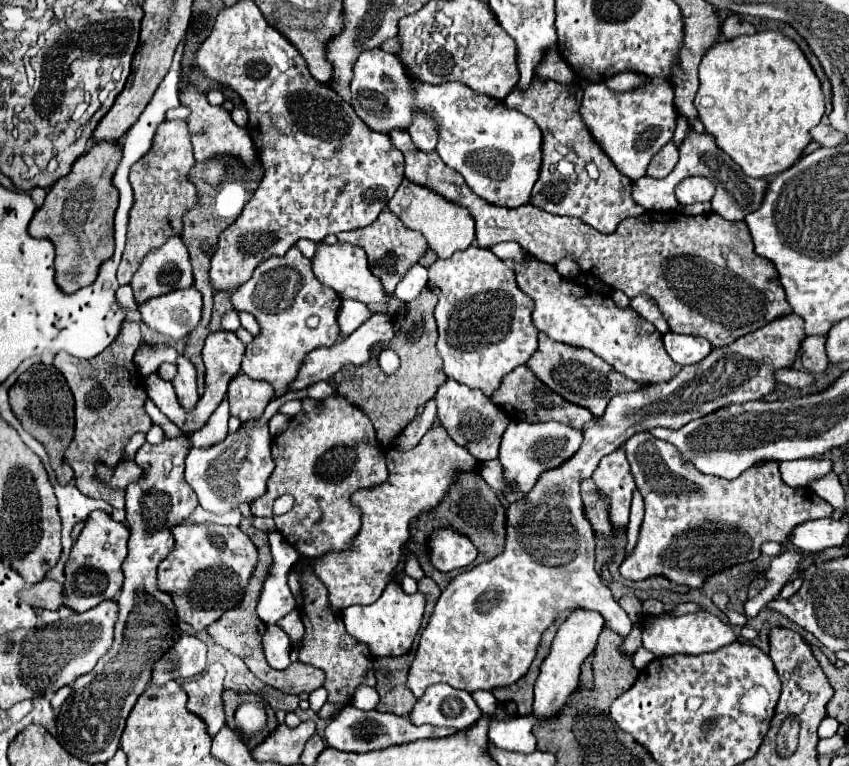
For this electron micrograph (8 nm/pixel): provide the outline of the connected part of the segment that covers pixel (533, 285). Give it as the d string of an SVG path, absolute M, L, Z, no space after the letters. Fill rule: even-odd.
M530 258L528 266L516 266L518 288L534 300L532 324L556 342L592 350L614 370L640 384L668 382L680 372L680 364L672 362L664 350L662 334L632 308L618 308L608 294L596 288L582 290L570 278L562 278L552 266Z

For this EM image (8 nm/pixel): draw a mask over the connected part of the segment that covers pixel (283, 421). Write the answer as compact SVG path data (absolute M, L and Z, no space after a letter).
M282 412L274 414L274 416L270 418L270 422L268 422L270 436L272 436L272 438L280 436L280 432L284 432L284 428L288 428L288 420L290 420L290 416L288 416L288 414L282 414Z

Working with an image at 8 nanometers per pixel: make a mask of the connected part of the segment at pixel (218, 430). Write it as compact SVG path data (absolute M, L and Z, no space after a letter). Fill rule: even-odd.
M224 398L222 404L212 412L208 422L202 426L202 430L198 430L198 432L194 432L189 436L191 443L194 446L208 448L208 446L220 442L222 438L226 438L226 434L228 434L228 418L230 418L228 400Z

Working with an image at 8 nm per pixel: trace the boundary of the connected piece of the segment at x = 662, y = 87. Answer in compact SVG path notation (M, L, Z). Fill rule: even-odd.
M652 78L646 88L624 94L612 92L604 82L588 82L584 86L580 114L596 142L604 148L616 168L630 180L638 180L646 174L650 158L672 138L678 118L672 86L658 78Z

